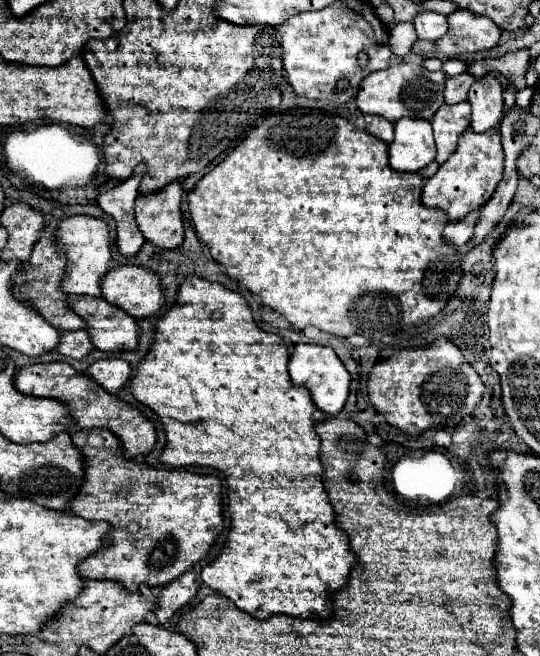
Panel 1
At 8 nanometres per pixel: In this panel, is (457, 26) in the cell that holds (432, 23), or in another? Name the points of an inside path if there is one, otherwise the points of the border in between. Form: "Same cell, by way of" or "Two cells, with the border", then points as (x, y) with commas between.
Two cells, with the border (419, 39), (436, 41), (442, 38), (442, 36), (444, 36), (444, 34), (446, 34), (446, 32), (448, 31), (448, 23), (446, 16)

